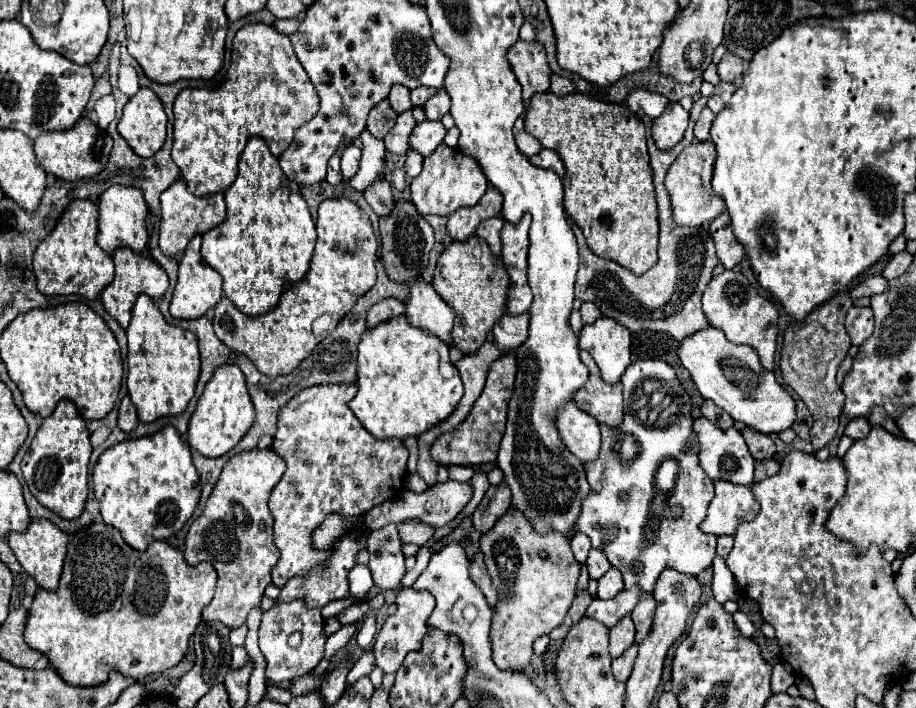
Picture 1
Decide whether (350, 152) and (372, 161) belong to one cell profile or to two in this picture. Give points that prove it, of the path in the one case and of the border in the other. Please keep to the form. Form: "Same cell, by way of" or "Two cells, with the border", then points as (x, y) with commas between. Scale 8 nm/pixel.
Two cells, with the border (348, 182), (359, 171), (360, 161), (362, 158), (362, 150)

